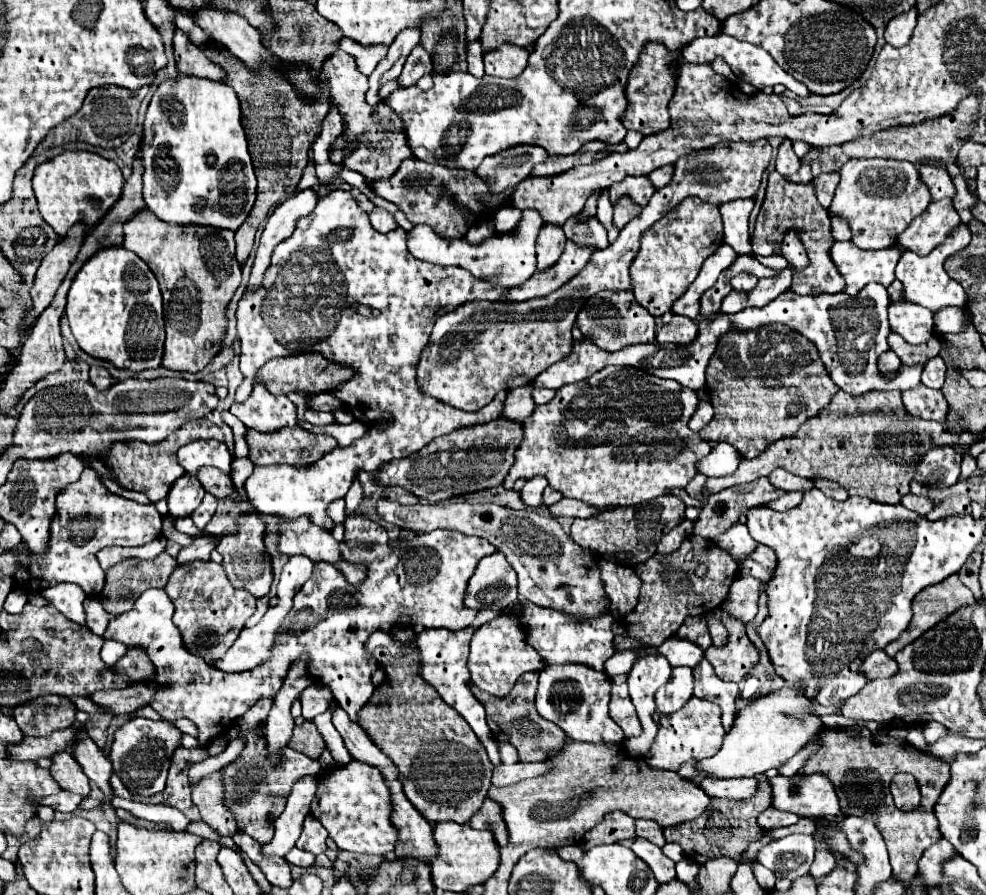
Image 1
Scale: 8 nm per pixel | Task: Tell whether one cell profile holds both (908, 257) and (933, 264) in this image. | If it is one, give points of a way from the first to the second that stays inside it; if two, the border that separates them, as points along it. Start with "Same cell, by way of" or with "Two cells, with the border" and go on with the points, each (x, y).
Same cell, by way of (921, 263)

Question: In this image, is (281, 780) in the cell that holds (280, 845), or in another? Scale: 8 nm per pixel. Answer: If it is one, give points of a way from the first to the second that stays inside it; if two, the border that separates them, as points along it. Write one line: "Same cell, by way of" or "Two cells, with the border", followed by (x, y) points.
Two cells, with the border (262, 847), (271, 843), (274, 836), (274, 821), (285, 811), (289, 794), (295, 782), (308, 775), (319, 777)

